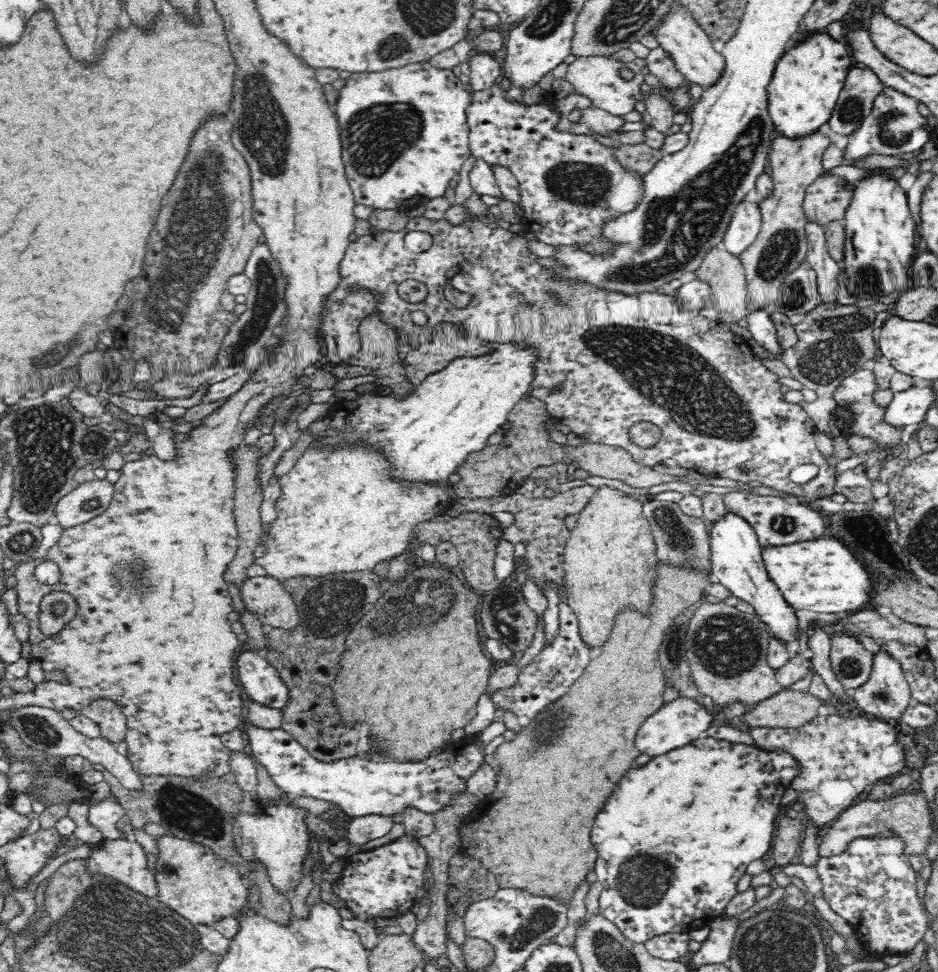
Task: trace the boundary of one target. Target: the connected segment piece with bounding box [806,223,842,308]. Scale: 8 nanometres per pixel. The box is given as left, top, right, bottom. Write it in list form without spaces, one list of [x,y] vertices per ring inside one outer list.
[[[808,223],[806,235],[808,238],[807,262],[816,273],[817,291],[821,296],[823,306],[839,304],[838,302],[838,276],[842,265],[835,262],[826,249],[826,237],[824,228]]]

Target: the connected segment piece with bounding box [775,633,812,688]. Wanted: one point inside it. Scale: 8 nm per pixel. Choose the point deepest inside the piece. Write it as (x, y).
(798, 666)

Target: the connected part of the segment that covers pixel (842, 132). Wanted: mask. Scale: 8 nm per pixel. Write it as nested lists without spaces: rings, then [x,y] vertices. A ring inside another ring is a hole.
[[[870,67],[848,69],[835,110],[830,116],[829,126],[843,139],[858,123],[872,112],[876,96],[884,92],[885,84]]]

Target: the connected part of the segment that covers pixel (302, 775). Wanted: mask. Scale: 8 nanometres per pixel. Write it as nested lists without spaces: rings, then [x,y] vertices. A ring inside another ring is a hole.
[[[244,723],[242,727],[245,742],[247,743],[250,756],[256,758],[270,774],[276,786],[282,793],[289,797],[304,796],[304,798],[317,798],[338,805],[347,818],[367,814],[379,814],[392,816],[401,813],[406,806],[414,806],[428,813],[436,812],[440,807],[446,806],[456,792],[466,790],[466,781],[484,764],[484,749],[482,742],[476,737],[469,737],[459,750],[454,754],[448,750],[448,754],[436,754],[424,758],[418,762],[402,762],[398,760],[370,760],[359,756],[341,758],[324,762],[312,756],[304,745],[296,741],[288,732],[283,729],[267,730],[260,729],[254,725]]]

